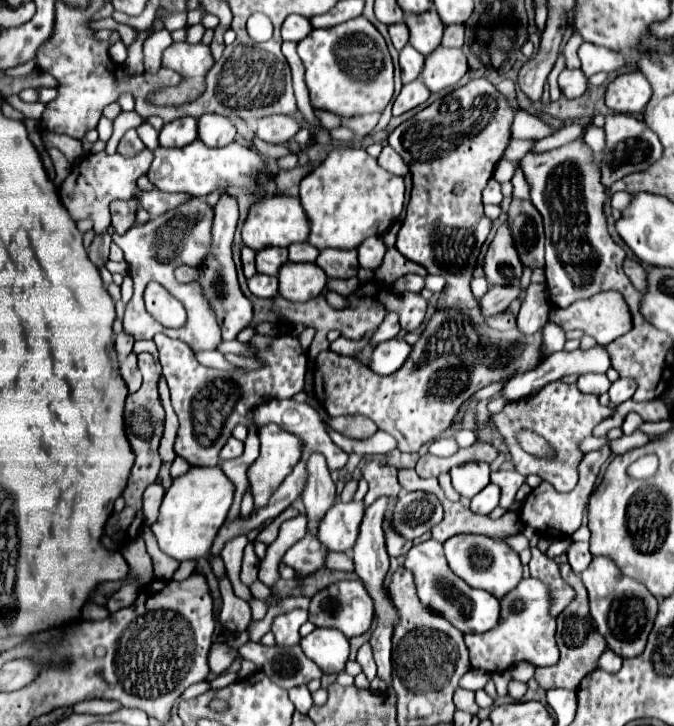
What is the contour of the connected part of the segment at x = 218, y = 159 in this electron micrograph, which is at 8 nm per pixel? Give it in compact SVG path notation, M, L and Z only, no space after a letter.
M195 140L187 144L185 148L157 148L155 160L147 172L147 178L153 182L155 188L163 192L187 192L197 198L203 198L215 190L221 190L223 194L229 192L229 188L239 186L241 180L257 180L257 176L269 174L265 160L251 148L231 142L223 148L209 148L201 140Z

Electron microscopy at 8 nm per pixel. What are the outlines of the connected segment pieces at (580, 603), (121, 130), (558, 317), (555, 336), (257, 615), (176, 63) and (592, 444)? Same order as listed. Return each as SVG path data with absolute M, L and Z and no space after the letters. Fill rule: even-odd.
M561 564L561 576L563 580L575 590L575 598L571 600L571 604L557 616L557 646L559 646L559 652L561 652L561 658L555 666L549 666L549 668L537 668L535 670L535 680L541 688L549 690L549 688L571 688L571 690L577 690L579 682L595 670L595 664L599 660L599 656L603 654L605 650L605 640L603 636L597 634L595 630L595 624L589 616L589 604L587 604L587 590L581 582L581 578L571 570L569 564Z
M121 112L115 120L113 120L113 136L109 138L109 142L107 142L107 152L109 154L113 154L115 150L117 150L117 142L121 140L121 136L129 130L129 128L137 128L137 126L141 126L143 124L143 120L145 118L141 118L137 112Z
M599 292L587 300L579 300L575 304L571 304L565 310L553 308L549 312L549 322L561 326L565 332L569 330L581 330L587 336L593 336L597 340L597 344L607 346L609 342L613 342L615 338L627 334L631 330L631 314L627 310L627 304L623 302L623 296L619 292Z
M549 322L545 324L543 328L543 342L541 342L541 358L557 352L557 350L563 350L563 344L565 344L565 332L559 330L557 326L551 326Z
M252 598L249 601L252 610L252 621L259 621L264 618L267 613L267 606L264 600Z
M171 44L161 58L161 66L183 74L185 82L191 84L191 100L195 100L203 90L203 74L213 66L211 48L205 44Z
M591 436L591 438L585 438L583 442L581 442L581 452L591 452L591 450L597 450L599 446L605 446L609 440L607 440L607 436L603 436L603 438L595 438L595 436Z

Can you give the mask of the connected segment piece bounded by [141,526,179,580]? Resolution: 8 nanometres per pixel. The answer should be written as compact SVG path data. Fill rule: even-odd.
M147 526L141 530L141 538L145 540L147 552L149 552L151 560L153 560L155 578L159 578L159 580L169 580L169 578L173 578L175 570L179 568L179 562L175 562L173 558L167 558L167 556L159 550L159 546L157 546L157 542L155 542L155 538L153 538L153 534L151 534L151 530L149 530Z

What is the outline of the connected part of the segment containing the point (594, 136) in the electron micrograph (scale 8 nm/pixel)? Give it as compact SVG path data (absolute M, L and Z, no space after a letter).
M589 124L585 128L585 142L587 142L587 146L591 146L595 156L601 156L603 148L605 148L605 130Z

